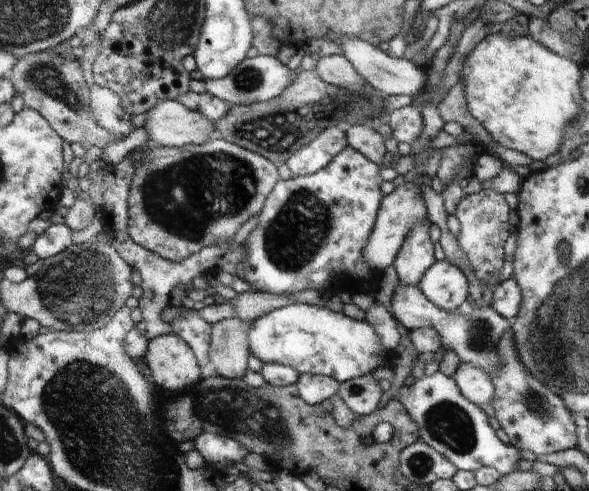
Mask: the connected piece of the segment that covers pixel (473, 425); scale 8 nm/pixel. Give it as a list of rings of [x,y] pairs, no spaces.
[[[440,371],[432,375],[423,375],[418,379],[414,379],[411,385],[404,384],[393,396],[399,400],[407,412],[410,413],[412,419],[419,425],[420,442],[428,445],[434,451],[438,451],[446,461],[450,461],[457,470],[466,470],[474,472],[478,467],[489,466],[496,469],[501,475],[514,473],[518,470],[518,461],[522,458],[520,451],[511,444],[504,444],[496,436],[496,431],[492,429],[489,418],[486,413],[470,403],[464,395],[459,391],[453,377],[446,377]]]

